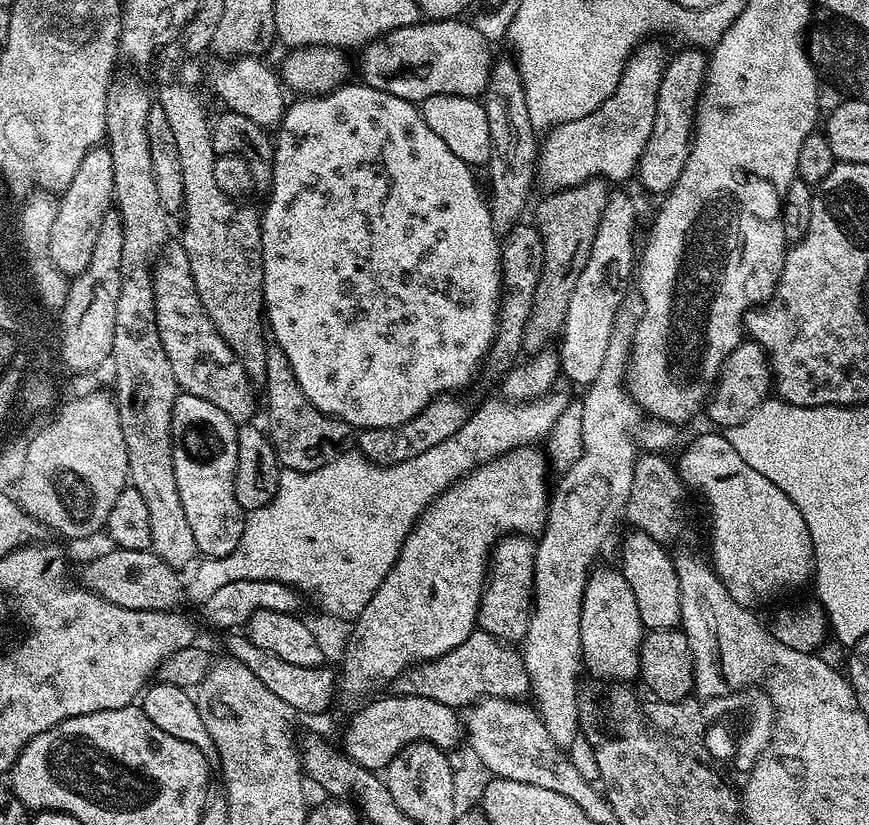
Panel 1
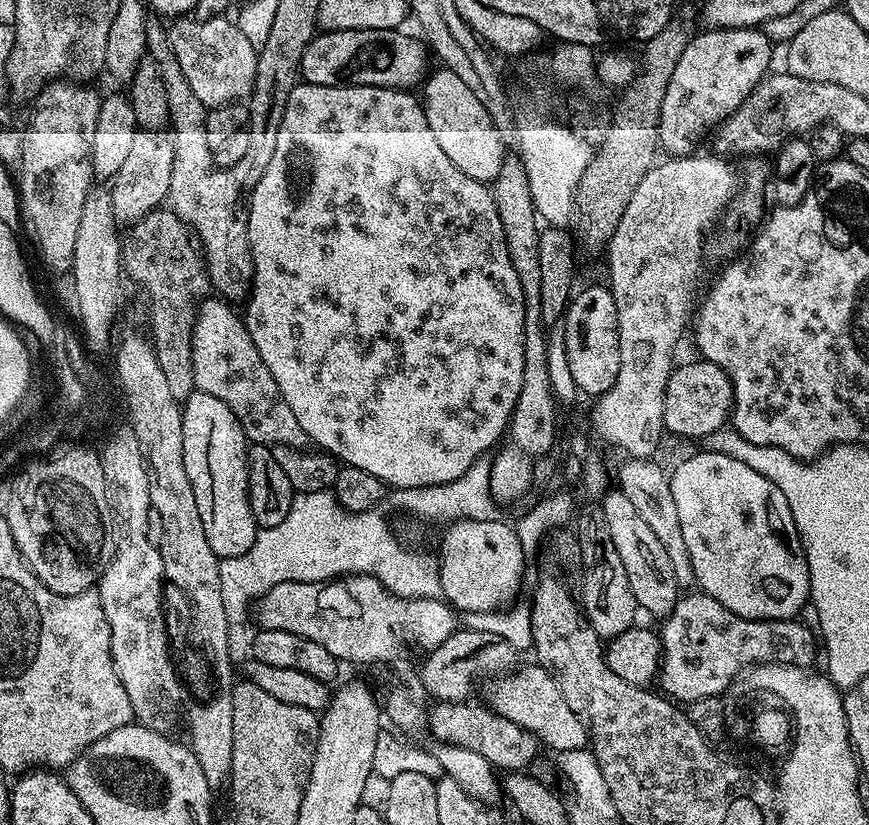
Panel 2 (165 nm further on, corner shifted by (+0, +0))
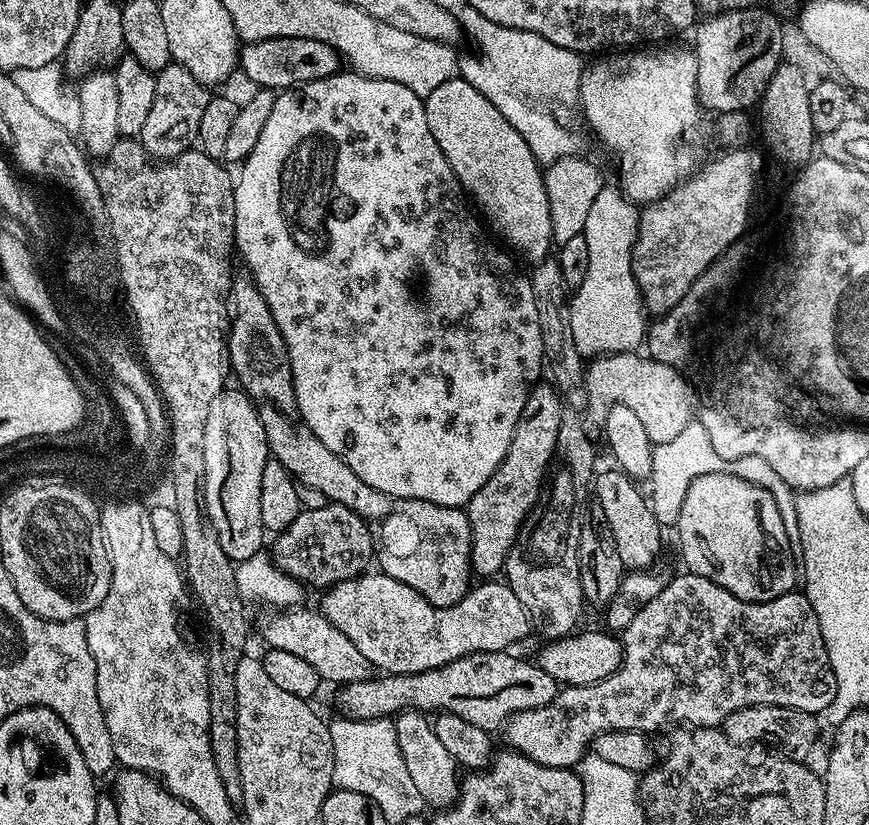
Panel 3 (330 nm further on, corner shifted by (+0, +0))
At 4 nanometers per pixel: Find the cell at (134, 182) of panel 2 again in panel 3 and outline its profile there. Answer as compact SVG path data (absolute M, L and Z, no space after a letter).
M175 62L155 73L155 77L154 102L150 105L150 114L146 114L146 122L142 122L138 139L149 157L159 162L172 160L193 147L198 122L202 122L202 113L206 111L210 88L198 82L190 70Z

